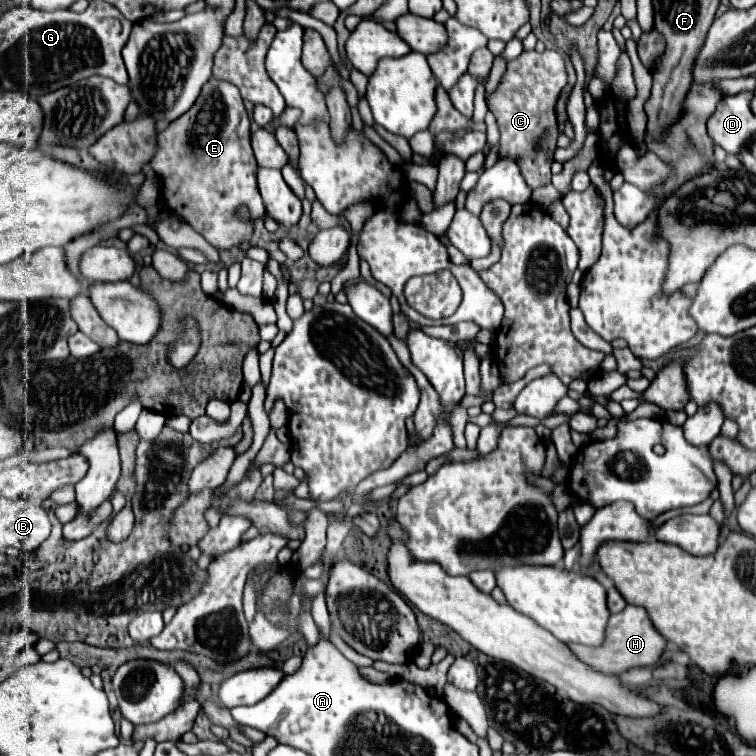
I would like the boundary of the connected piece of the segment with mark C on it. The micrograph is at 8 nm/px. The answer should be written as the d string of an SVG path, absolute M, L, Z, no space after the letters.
M531 50L523 52L517 60L511 60L507 64L497 90L489 98L489 110L495 114L501 132L501 156L517 156L521 174L531 190L547 186L551 182L553 150L557 148L555 142L559 138L555 102L565 84L567 72L563 56L555 50Z

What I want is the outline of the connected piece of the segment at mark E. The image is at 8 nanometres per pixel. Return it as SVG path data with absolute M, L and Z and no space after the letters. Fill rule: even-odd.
M211 78L203 86L191 110L185 112L167 130L159 134L159 148L157 148L155 158L151 160L151 168L163 180L163 196L169 208L181 214L215 248L227 250L235 244L247 242L253 232L253 220L265 214L265 206L257 190L257 162L255 162L251 140L249 140L249 116L243 106L239 88L235 88L235 84ZM239 204L249 206L251 210L249 220L239 220L237 216L233 216Z

